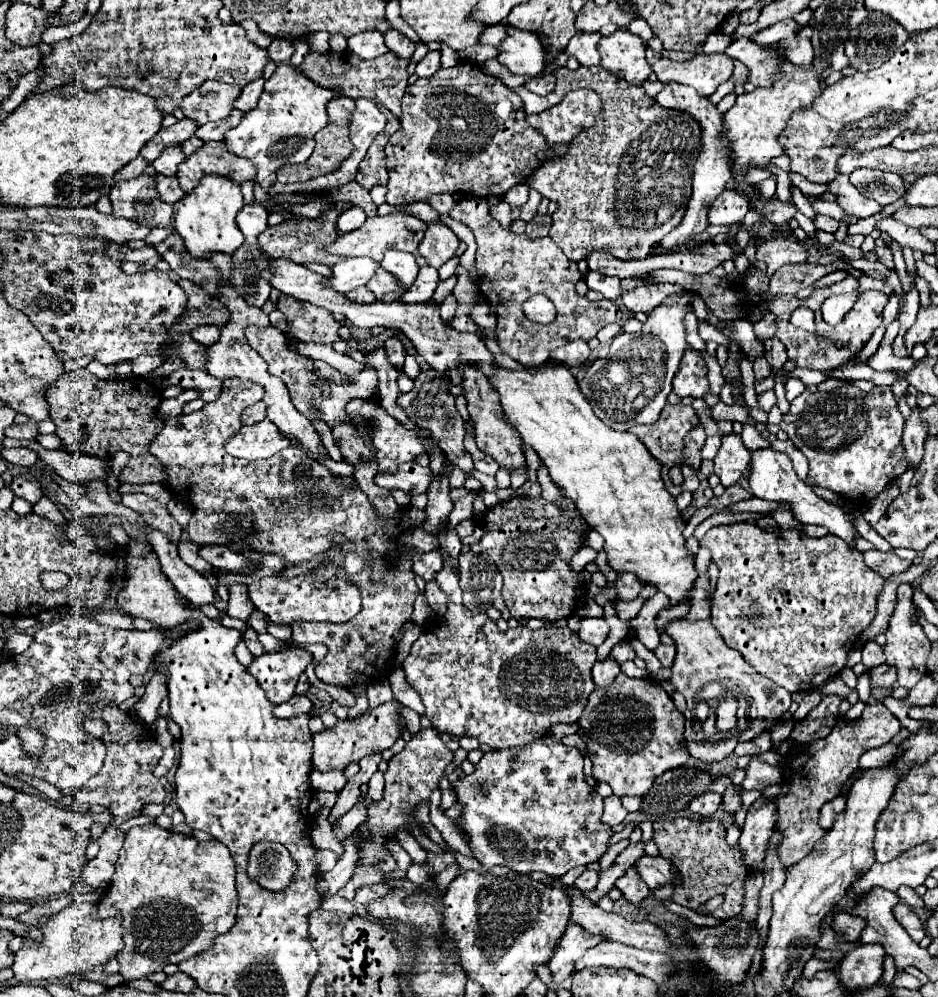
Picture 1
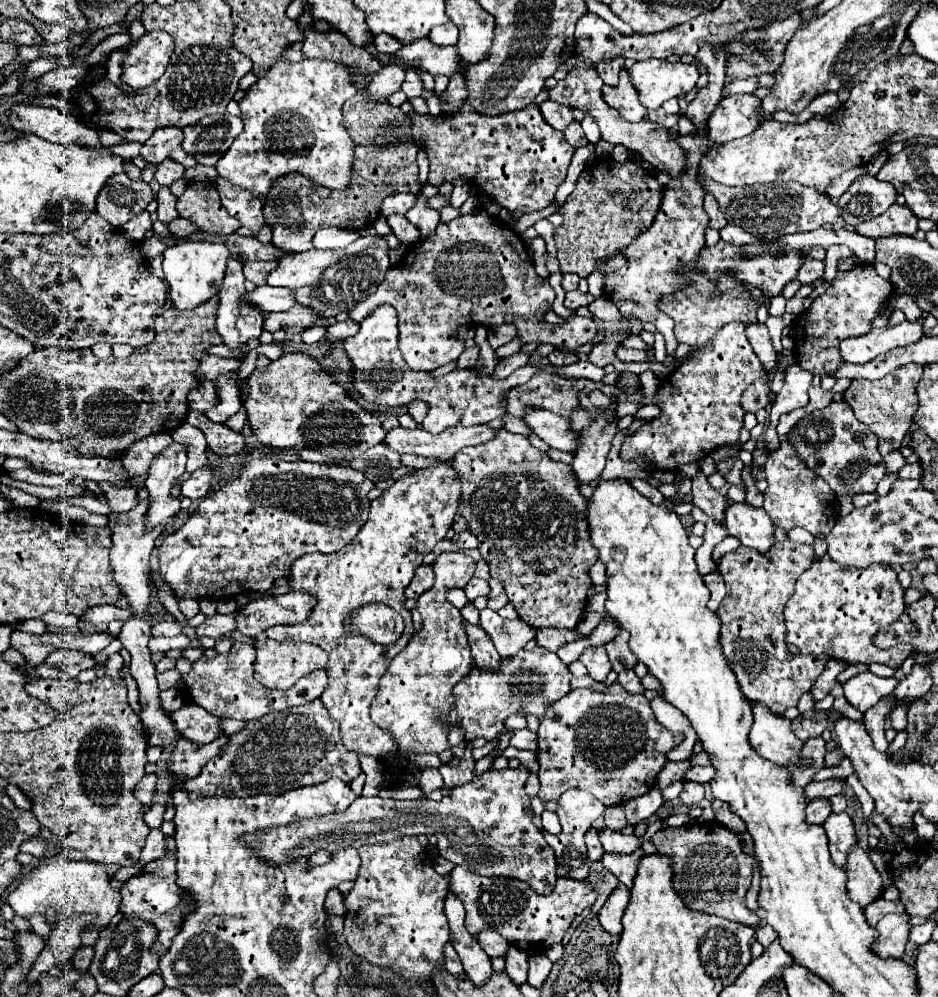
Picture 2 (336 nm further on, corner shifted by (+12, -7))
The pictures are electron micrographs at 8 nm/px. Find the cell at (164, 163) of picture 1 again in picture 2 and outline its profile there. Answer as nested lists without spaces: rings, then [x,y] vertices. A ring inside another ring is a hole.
[[[160,188],[160,192],[158,192],[158,210],[156,210],[156,214],[158,214],[158,218],[164,222],[164,224],[168,224],[172,218],[176,218],[178,216],[178,212],[176,212],[176,196],[170,192],[170,188]]]

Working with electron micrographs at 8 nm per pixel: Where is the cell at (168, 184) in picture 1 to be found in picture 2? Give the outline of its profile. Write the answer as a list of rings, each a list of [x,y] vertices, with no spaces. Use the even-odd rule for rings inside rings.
[[[176,218],[176,222],[172,222],[172,226],[168,226],[168,230],[174,232],[174,234],[178,234],[178,236],[188,236],[188,234],[192,234],[198,228],[194,224],[186,222],[184,218]]]

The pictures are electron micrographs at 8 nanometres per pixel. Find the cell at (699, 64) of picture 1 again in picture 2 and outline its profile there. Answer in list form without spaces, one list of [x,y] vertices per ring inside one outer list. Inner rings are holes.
[[[656,58],[636,62],[628,72],[632,76],[636,90],[640,92],[640,102],[648,110],[656,110],[666,100],[690,92],[700,76],[694,64],[670,64],[666,60]]]

